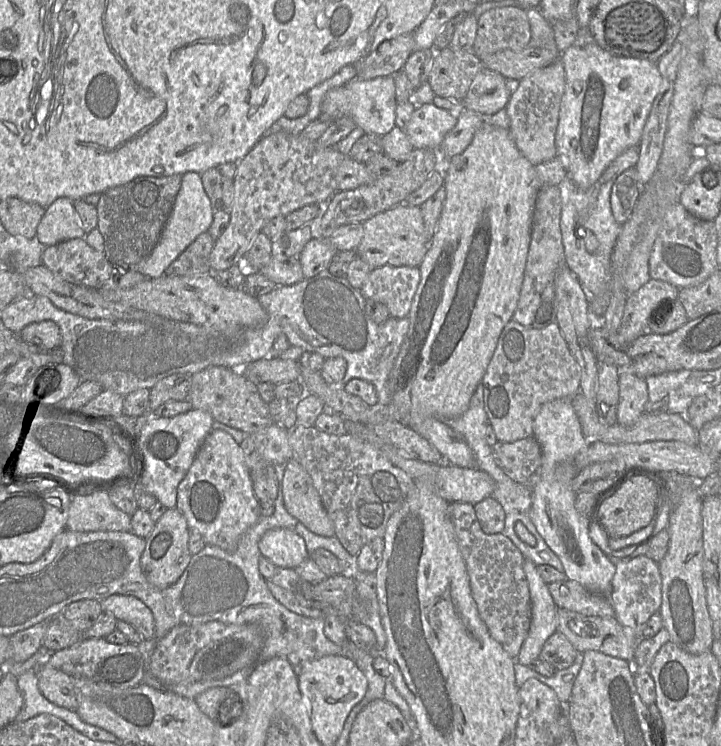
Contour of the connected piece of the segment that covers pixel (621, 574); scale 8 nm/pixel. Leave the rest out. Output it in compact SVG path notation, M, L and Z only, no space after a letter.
M646 555L631 559L621 559L615 565L611 583L610 601L614 607L616 620L630 629L636 638L643 638L643 627L649 618L659 612L662 602L662 580L658 563Z

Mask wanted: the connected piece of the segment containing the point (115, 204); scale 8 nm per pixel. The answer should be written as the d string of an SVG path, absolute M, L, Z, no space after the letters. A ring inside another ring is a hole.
M181 175L139 176L100 194L96 205L98 224L104 240L104 254L113 265L129 270L136 270L138 264L148 257L159 243L163 231L170 219L175 199L181 188Z

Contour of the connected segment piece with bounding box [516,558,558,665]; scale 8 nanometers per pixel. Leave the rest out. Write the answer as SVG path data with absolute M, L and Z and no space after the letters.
M525 558L523 570L528 582L531 601L531 624L516 662L530 664L538 658L547 639L557 631L557 610L548 585L541 578L537 566Z

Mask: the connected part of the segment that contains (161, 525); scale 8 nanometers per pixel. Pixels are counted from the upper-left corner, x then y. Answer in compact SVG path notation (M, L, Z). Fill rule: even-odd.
M169 508L155 523L146 539L146 547L141 557L141 568L148 582L157 589L165 589L176 583L191 560L188 549L190 531L187 521L177 508Z

